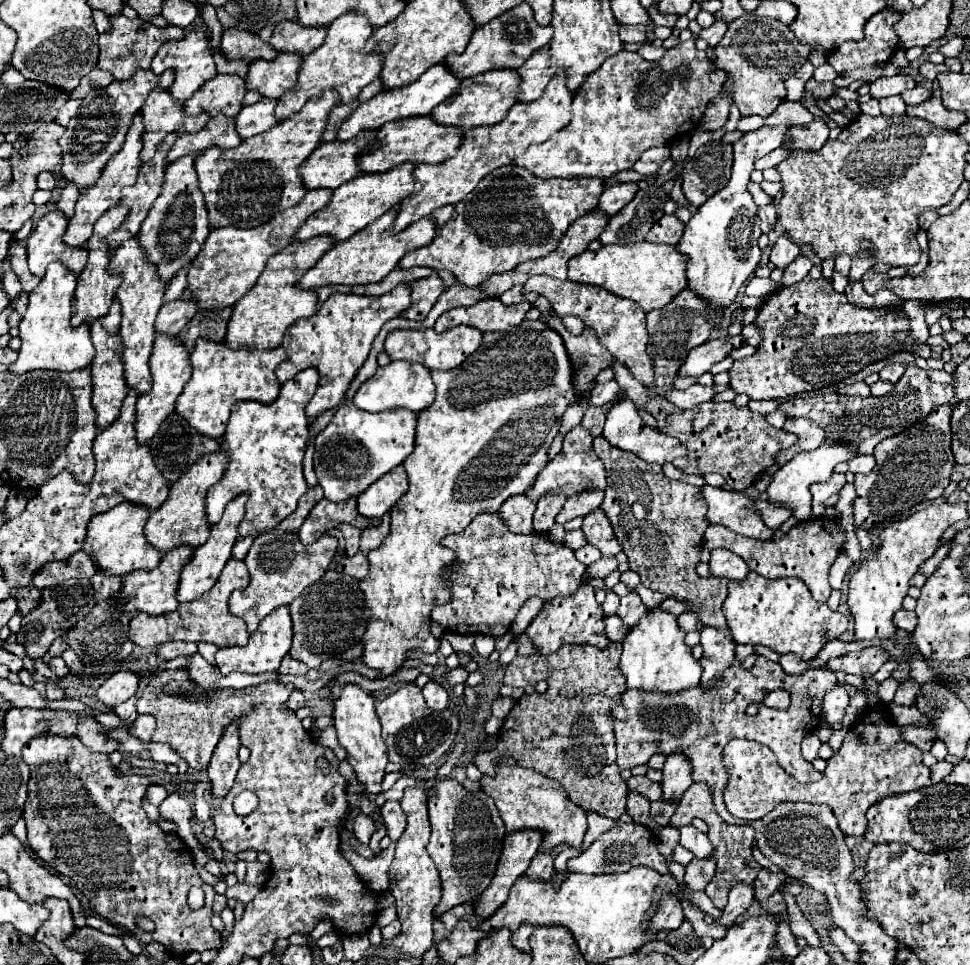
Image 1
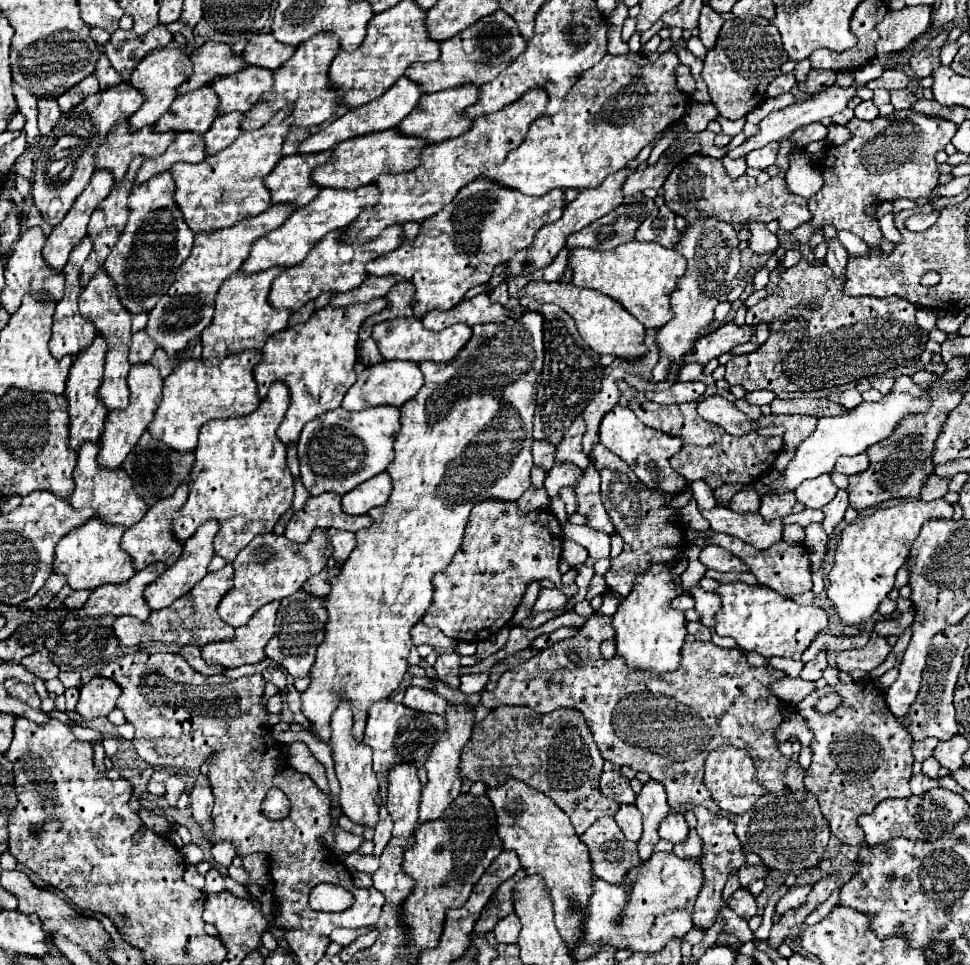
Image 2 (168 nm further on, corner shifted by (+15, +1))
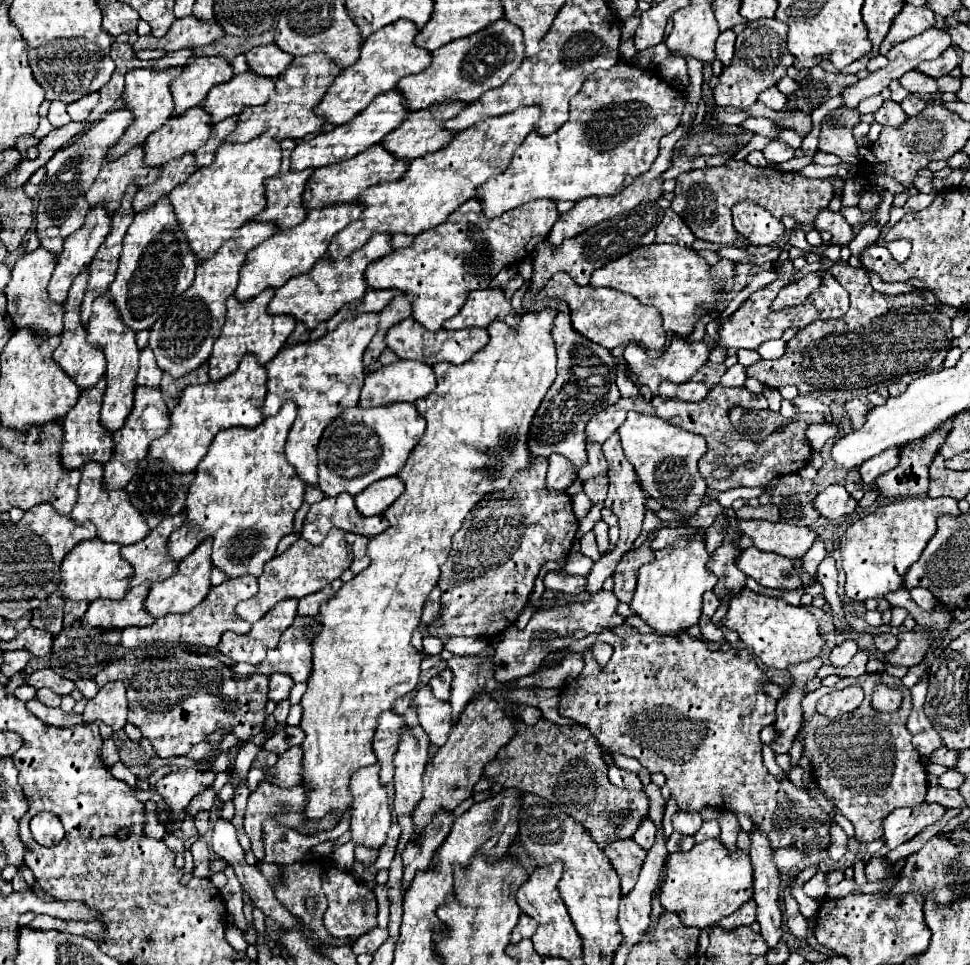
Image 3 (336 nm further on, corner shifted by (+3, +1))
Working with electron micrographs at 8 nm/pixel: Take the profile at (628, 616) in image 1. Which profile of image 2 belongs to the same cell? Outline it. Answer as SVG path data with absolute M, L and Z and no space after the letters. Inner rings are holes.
M592 615L575 638L561 640L561 642L557 642L557 644L553 644L553 646L541 650L537 656L533 656L533 658L527 660L525 664L519 664L519 666L515 666L513 670L507 670L507 672L501 676L501 680L499 680L499 684L497 684L497 688L495 688L493 692L487 692L487 690L485 690L485 692L481 694L481 696L483 696L483 698L481 698L481 704L487 706L487 708L499 708L499 706L503 706L503 704L507 704L507 706L515 706L515 704L517 704L517 706L529 706L529 708L533 708L533 710L539 712L539 714L549 714L549 712L553 712L553 710L557 710L557 708L573 708L573 710L579 710L579 712L583 714L583 718L585 718L585 722L587 722L587 726L589 726L593 738L595 738L595 744L597 744L597 748L599 748L603 760L613 762L613 764L617 764L617 766L629 766L629 768L633 768L633 770L647 772L655 782L661 782L661 784L665 786L667 802L669 802L669 806L671 806L673 812L685 812L687 808L693 808L693 806L705 806L705 808L709 808L709 810L715 812L715 814L721 812L721 810L717 808L717 804L713 802L709 790L707 790L705 784L703 784L703 772L705 772L705 770L703 770L703 764L705 764L705 758L709 756L711 750L715 750L715 748L719 748L719 746L723 746L723 744L735 746L735 748L745 748L745 750L751 754L751 758L755 760L755 768L757 768L755 778L757 778L757 782L765 788L767 796L760 798L757 802L757 806L751 808L751 810L745 812L745 814L729 814L729 818L731 818L733 824L735 824L735 834L737 834L737 838L741 840L741 844L743 844L749 852L755 852L755 854L757 854L765 864L769 864L775 872L799 874L799 872L805 870L805 868L817 866L817 864L821 862L821 858L823 858L825 846L827 846L829 836L831 836L831 834L829 834L829 824L827 824L827 820L823 818L823 814L821 814L821 810L819 810L817 798L803 788L805 770L803 770L797 762L793 764L791 758L785 758L785 756L779 752L779 748L777 748L779 744L775 742L775 736L773 736L775 728L781 724L783 718L781 718L781 714L779 714L779 698L777 698L777 696L771 696L769 686L771 686L775 680L783 678L785 672L775 670L775 668L765 668L765 666L763 666L763 668L749 666L745 654L743 654L741 650L737 650L737 648L727 650L727 648L715 646L713 642L697 642L697 640L695 640L695 642L691 642L691 644L689 644L689 642L683 644L683 648L681 648L681 664L679 664L677 670L667 672L667 674L653 674L651 670L633 670L633 668L631 668L631 674L629 674L629 668L625 666L625 660L623 660L621 656L613 656L611 660L603 660L603 658L601 658L599 646L601 646L604 640L613 638L613 636L615 636L615 630L613 630L613 626L611 626L611 618L607 618L607 616L604 615ZM569 650L577 650L577 652L579 652L579 656L581 656L581 662L579 662L579 664L575 664L575 662L571 662L571 660L567 658L567 652L569 652Z

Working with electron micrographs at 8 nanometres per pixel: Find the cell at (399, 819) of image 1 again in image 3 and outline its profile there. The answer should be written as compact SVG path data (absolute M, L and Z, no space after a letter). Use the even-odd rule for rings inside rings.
M397 822L391 824L391 830L387 834L387 842L379 848L379 856L373 864L369 864L368 869L373 875L376 875L381 868L389 868L393 856L395 856L395 848L397 848L397 840L399 840L399 834L401 834L401 828Z

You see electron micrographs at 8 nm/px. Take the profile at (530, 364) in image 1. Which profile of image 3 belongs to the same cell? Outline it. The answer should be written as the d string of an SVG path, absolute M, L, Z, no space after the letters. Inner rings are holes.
M545 308L541 312L523 314L515 328L499 320L491 322L487 326L487 332L491 334L489 344L465 364L437 362L433 366L437 388L415 402L415 408L427 420L427 430L397 474L405 484L405 492L383 514L391 526L369 540L367 554L371 564L353 580L345 582L319 610L323 630L313 644L313 672L307 680L309 688L301 698L301 728L305 730L305 742L301 744L305 766L303 782L311 788L305 814L313 820L323 818L331 810L337 810L341 816L351 804L351 774L363 766L377 764L373 736L379 714L391 710L397 698L411 694L419 684L421 652L413 648L411 636L421 624L421 612L431 590L439 582L441 564L445 564L451 552L453 534L487 494L505 490L509 480L533 462L527 446L529 428L541 400L555 380L557 358L551 334L553 320L555 308Z

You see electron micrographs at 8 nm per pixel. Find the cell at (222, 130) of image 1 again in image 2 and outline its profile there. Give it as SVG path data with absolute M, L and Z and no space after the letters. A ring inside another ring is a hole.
M177 134L171 146L165 150L165 154L157 156L157 160L149 160L149 164L143 164L135 176L133 188L145 184L149 178L171 170L173 164L177 162L191 162L197 164L205 158L205 146L203 146L203 136L193 136L193 134Z

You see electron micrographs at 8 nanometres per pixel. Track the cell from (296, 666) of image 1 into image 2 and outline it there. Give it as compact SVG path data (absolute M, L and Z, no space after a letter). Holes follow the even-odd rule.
M265 668L261 674L263 674L265 682L275 684L279 690L283 690L283 688L285 688L285 674L283 674L279 668Z

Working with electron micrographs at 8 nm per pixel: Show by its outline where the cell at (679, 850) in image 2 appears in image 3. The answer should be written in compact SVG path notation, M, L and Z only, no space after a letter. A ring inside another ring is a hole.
M715 820L713 822L703 822L703 826L699 828L699 832L693 838L695 838L695 844L711 840L711 838L719 838L719 824Z

